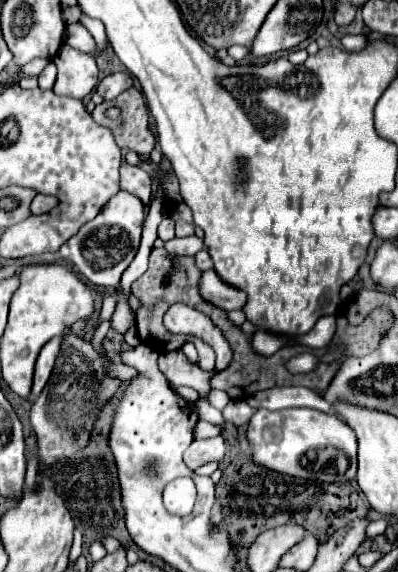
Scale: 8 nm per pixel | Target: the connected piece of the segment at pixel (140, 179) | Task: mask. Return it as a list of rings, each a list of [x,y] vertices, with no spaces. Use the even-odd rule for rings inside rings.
[[[122,164],[120,168],[120,188],[126,192],[136,194],[144,206],[150,204],[150,196],[152,196],[152,178],[150,174],[146,174],[142,168],[138,166],[130,166],[130,164]]]

